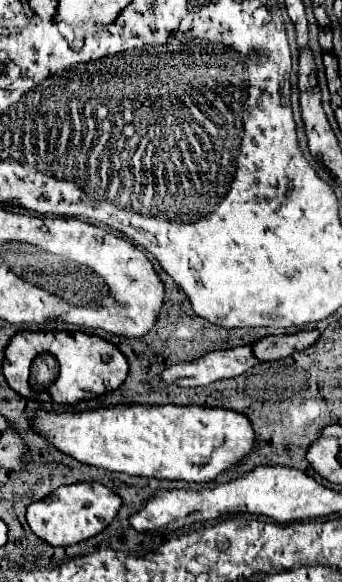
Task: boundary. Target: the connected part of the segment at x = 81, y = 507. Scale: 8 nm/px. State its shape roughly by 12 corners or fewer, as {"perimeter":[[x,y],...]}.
{"perimeter":[[98,482],[60,486],[30,504],[30,530],[50,546],[100,534],[122,498]]}

